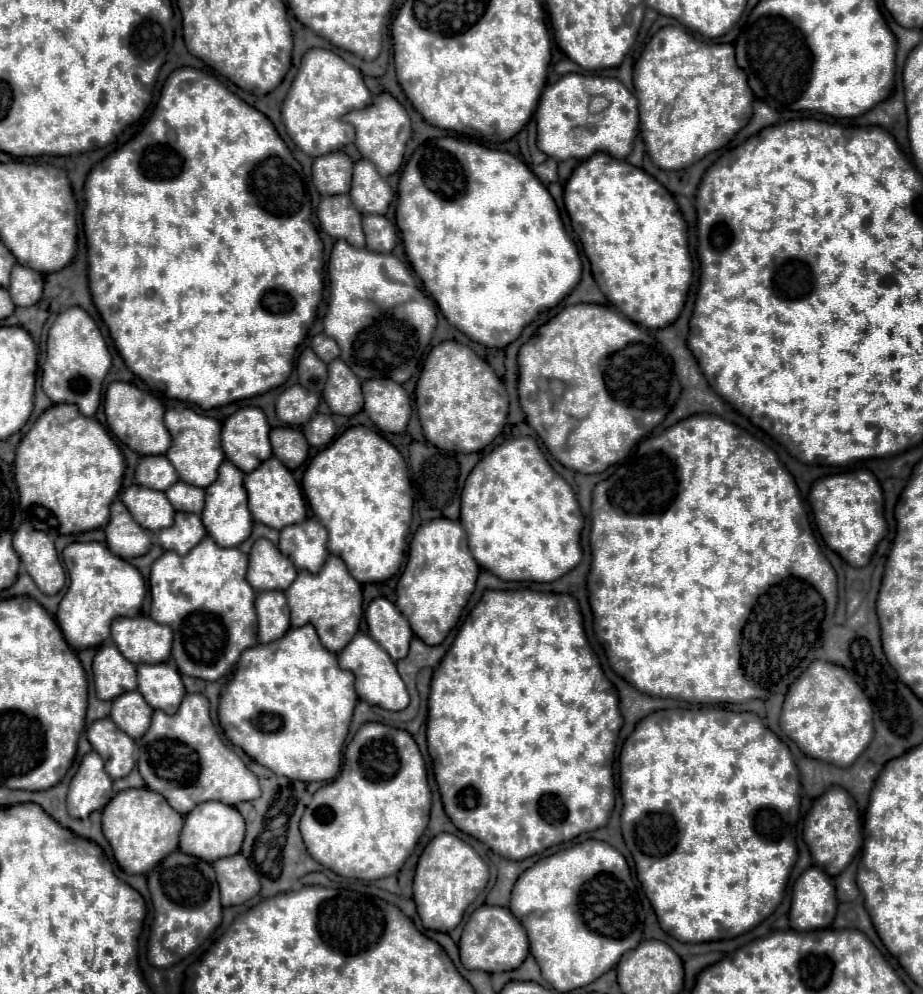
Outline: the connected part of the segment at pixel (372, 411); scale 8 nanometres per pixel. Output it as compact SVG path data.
M374 378L362 384L364 412L380 432L402 434L408 426L412 406L406 390L390 378Z

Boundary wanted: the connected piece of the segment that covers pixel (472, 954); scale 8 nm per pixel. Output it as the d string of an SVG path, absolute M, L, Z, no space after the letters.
M488 904L480 906L470 914L458 946L462 964L468 970L484 970L484 972L516 970L530 954L526 930L520 926L520 922L516 922L514 914L504 906L488 906Z

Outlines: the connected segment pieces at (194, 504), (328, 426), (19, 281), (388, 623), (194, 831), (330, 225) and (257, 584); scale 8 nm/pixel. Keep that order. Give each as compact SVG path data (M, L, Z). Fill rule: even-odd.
M182 480L172 484L166 490L166 496L176 510L194 512L194 514L200 514L204 510L204 490L200 490L198 486L188 486Z
M314 414L312 422L304 426L304 436L308 438L310 446L316 446L316 448L328 446L336 436L334 420L328 414Z
M16 264L12 270L12 282L8 292L12 294L12 300L16 306L34 306L42 298L42 288L44 288L44 276L40 272L28 270L26 266Z
M372 600L366 610L366 622L370 636L392 656L392 660L402 660L408 654L414 634L408 620L390 600Z
M202 802L184 818L180 850L184 850L186 854L204 858L206 862L214 862L216 858L238 854L242 842L244 842L244 818L234 806L226 806L222 802Z
M348 194L324 196L316 214L322 230L328 236L352 242L352 246L366 244L362 232L362 214L352 206Z
M260 538L252 546L248 564L248 582L254 590L280 590L284 592L296 578L298 570L270 540Z

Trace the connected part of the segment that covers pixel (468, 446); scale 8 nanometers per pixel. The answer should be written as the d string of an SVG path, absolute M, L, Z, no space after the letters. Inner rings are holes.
M446 340L434 346L416 386L416 408L428 442L450 452L480 452L502 432L508 392L496 372L468 346Z

